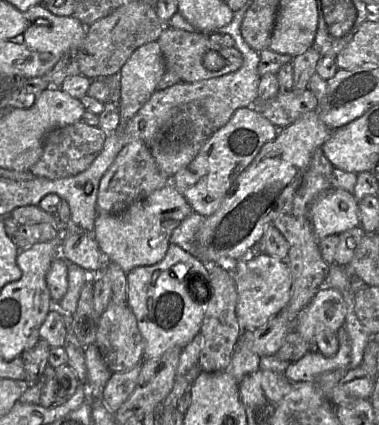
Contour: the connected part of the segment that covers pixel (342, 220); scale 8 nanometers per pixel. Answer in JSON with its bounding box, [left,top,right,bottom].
[309,187,360,241]

